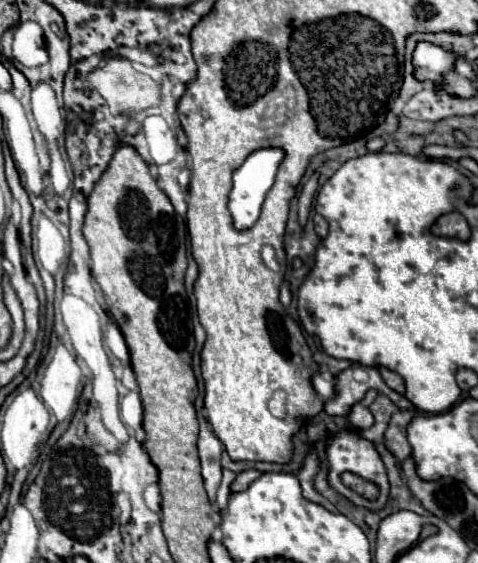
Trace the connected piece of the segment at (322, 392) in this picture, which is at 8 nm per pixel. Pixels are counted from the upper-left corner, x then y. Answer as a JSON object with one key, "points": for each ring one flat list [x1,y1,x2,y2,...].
{"points":[[319,374,313,376,313,386,315,386,317,394,319,394,323,400,331,400,331,398,335,398,335,384,323,380]]}

